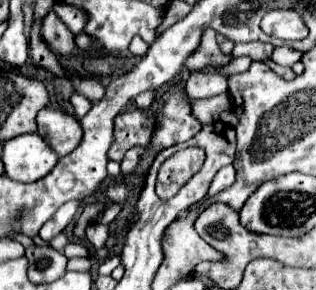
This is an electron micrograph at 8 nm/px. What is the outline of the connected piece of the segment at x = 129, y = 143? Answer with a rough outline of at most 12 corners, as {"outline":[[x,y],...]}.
{"outline":[[146,111],[114,119],[108,157],[122,161],[134,145],[148,145],[154,121]]}

